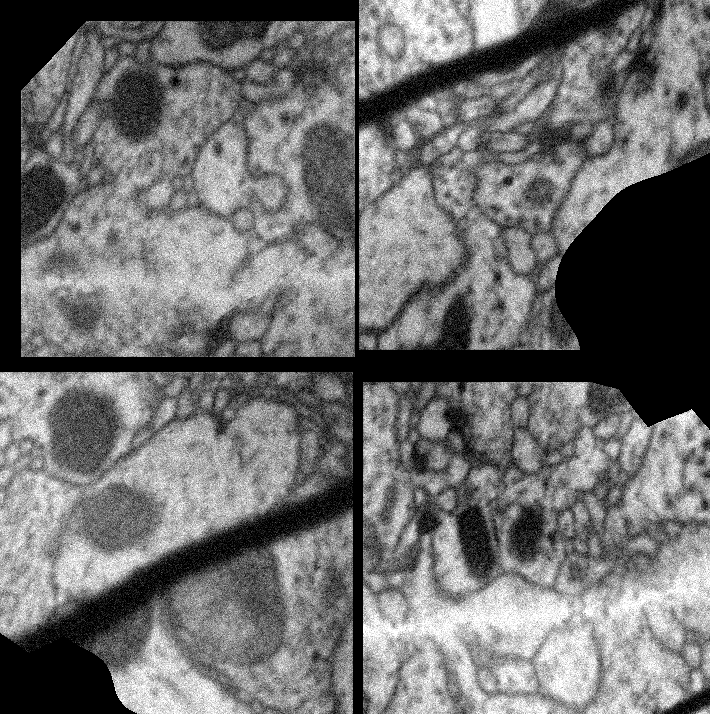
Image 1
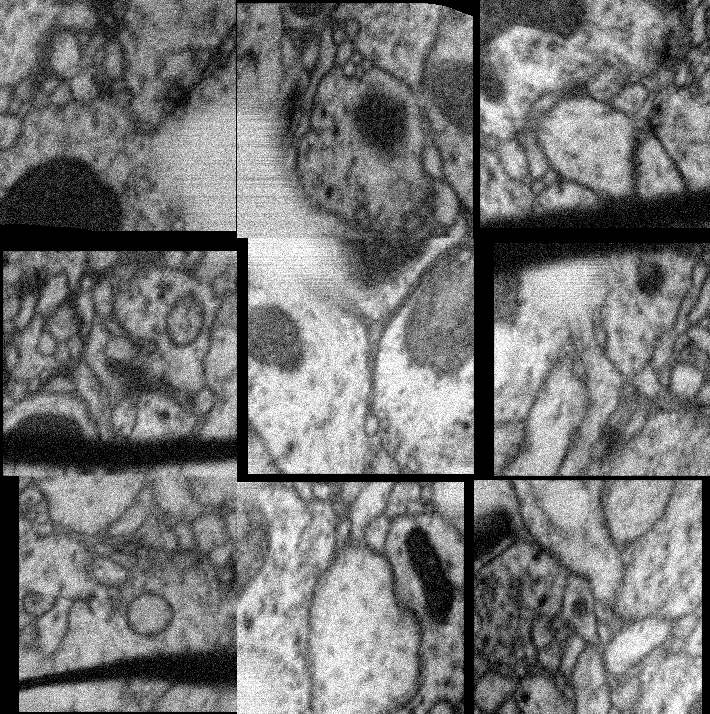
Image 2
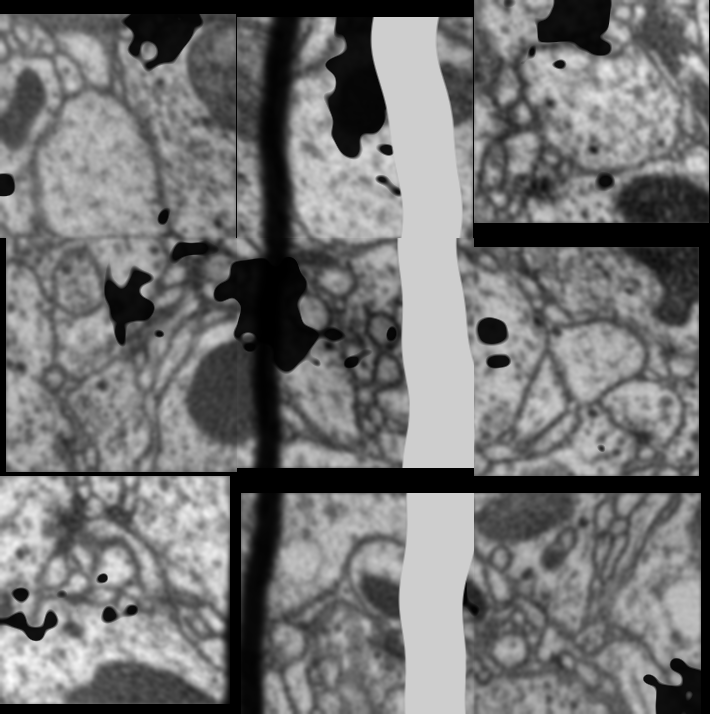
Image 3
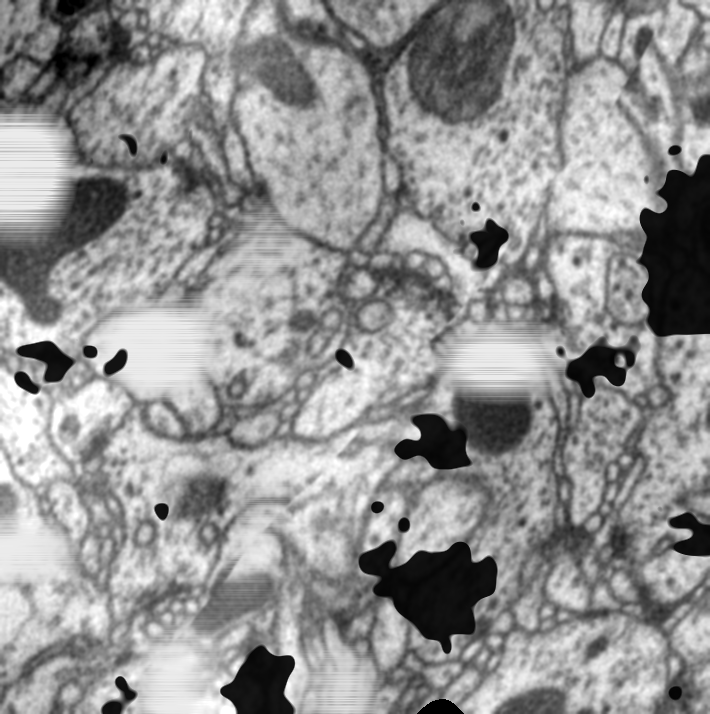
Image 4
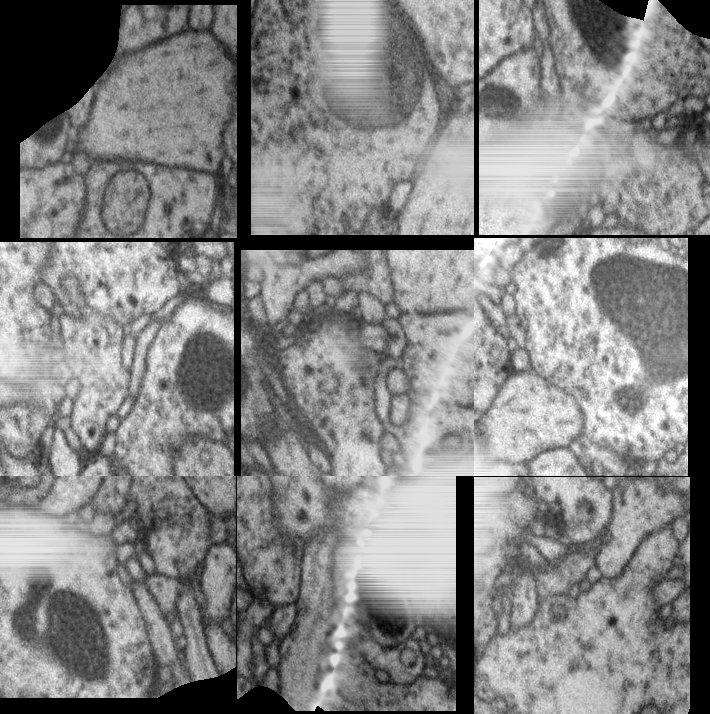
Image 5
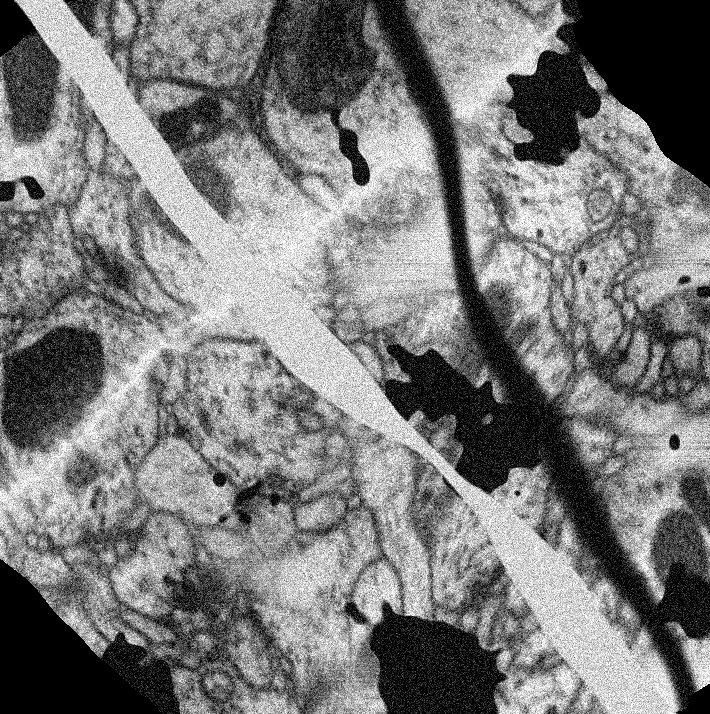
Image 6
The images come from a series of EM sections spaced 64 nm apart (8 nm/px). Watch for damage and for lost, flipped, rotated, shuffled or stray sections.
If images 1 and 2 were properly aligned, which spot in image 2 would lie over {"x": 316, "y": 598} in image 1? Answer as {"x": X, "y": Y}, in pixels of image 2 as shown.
{"x": 266, "y": 626}

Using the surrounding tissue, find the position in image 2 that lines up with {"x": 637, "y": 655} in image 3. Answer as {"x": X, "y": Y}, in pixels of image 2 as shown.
{"x": 547, "y": 407}

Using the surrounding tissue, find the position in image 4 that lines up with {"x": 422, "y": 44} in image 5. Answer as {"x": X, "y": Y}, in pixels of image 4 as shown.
{"x": 421, "y": 22}

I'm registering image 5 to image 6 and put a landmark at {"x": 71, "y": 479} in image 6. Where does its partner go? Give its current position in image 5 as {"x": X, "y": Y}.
{"x": 636, "y": 407}

